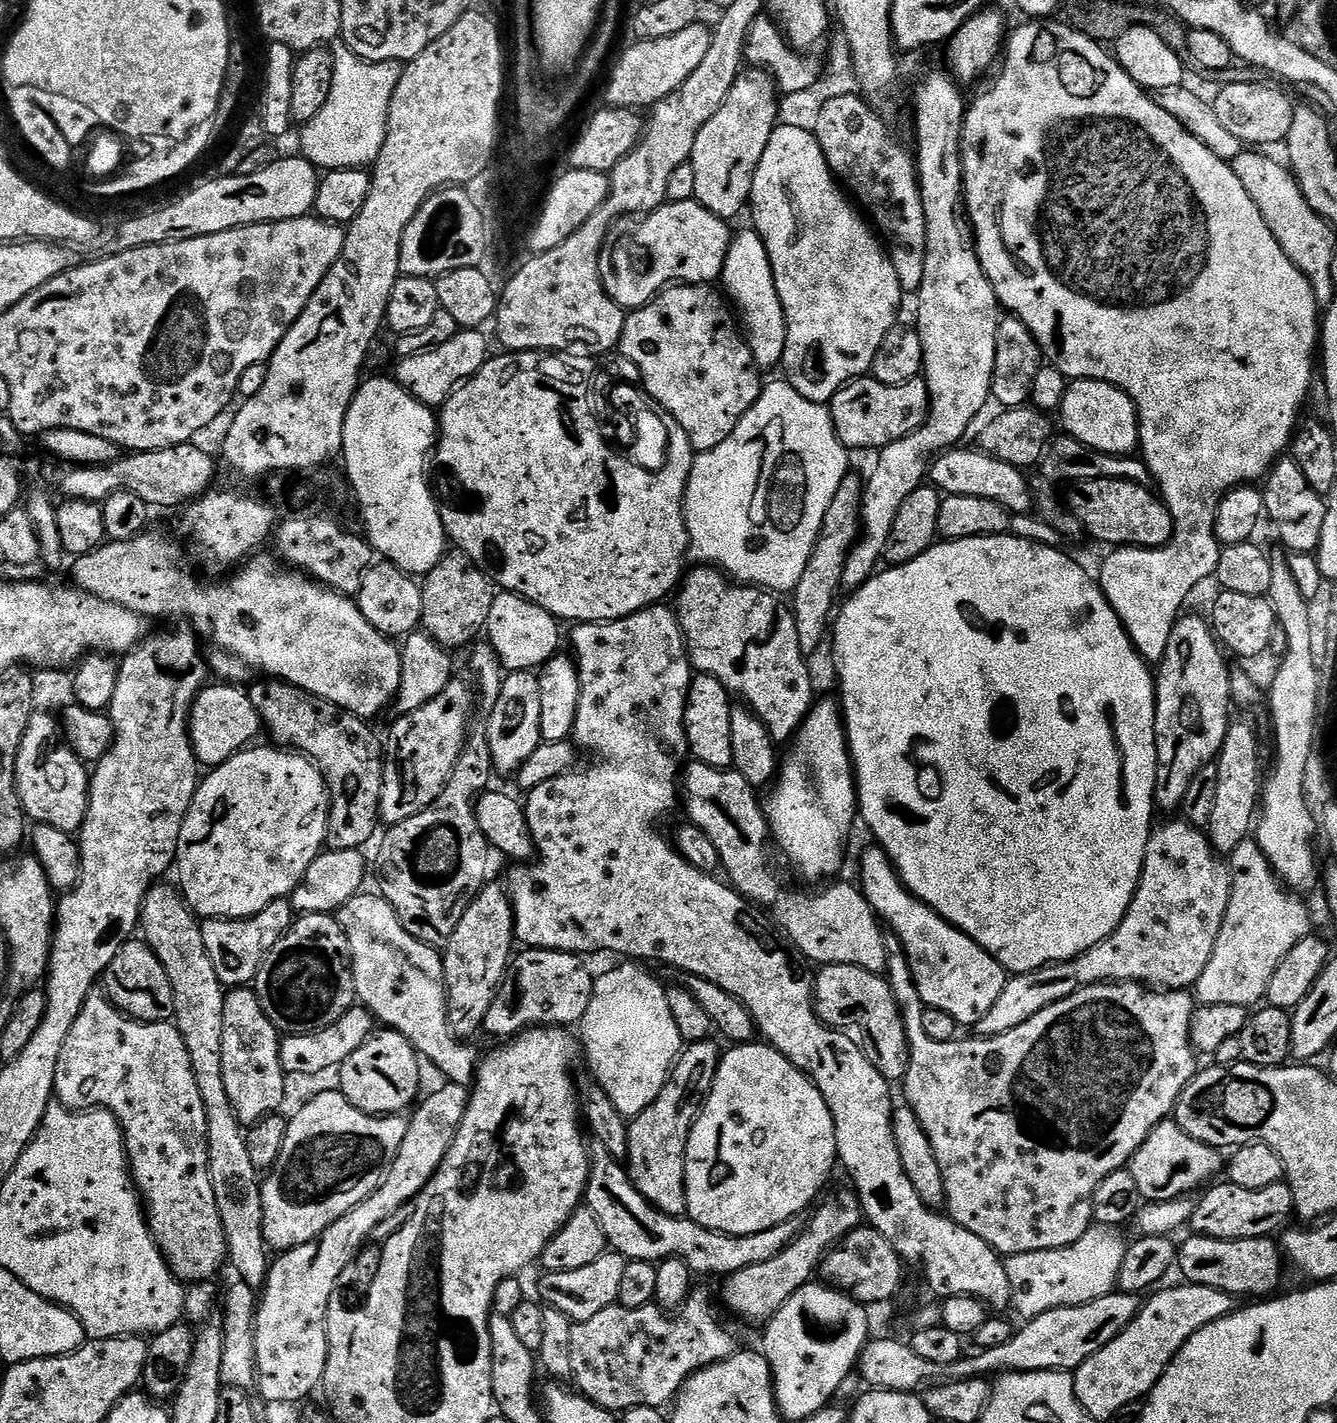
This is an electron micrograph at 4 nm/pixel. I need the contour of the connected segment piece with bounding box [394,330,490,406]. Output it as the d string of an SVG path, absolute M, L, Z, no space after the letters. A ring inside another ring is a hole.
M461 330L450 338L450 342L442 342L442 346L403 357L394 372L394 379L423 404L442 406L464 381L469 380L490 359L488 340L484 334L480 330Z

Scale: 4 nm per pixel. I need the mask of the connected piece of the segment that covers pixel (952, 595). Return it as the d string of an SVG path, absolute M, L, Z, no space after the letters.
M1011 534L937 542L922 554L918 554L914 562L885 567L873 574L862 587L855 589L849 595L852 597L843 601L830 632L830 645L832 644L832 652L836 655L836 676L840 679L838 703L842 709L844 731L848 734L848 751L852 754L852 767L856 773L859 819L862 824L864 820L865 826L872 831L872 836L876 839L873 841L883 848L884 853L892 860L892 865L908 891L914 893L926 906L934 909L942 919L951 922L959 932L965 932L971 940L978 942L978 946L985 948L1009 974L1033 972L1046 968L1049 964L1074 960L1086 950L1098 946L1098 942L1102 942L1110 934L1114 934L1130 906L1137 886L1140 885L1148 840L1152 837L1154 827L1152 812L1154 813L1156 799L1156 681L1153 669L1132 645L1128 631L1104 597L1099 583L1093 577L1092 580L1088 577L1088 572L1082 565L1075 564L1066 553L1060 551L1059 547L1043 548L1041 544Z

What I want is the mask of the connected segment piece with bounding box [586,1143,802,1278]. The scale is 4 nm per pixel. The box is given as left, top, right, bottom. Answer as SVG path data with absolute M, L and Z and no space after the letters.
M593 1143L590 1148L592 1170L588 1175L586 1207L598 1214L602 1230L606 1230L611 1251L620 1253L625 1261L650 1260L659 1262L671 1256L681 1256L692 1267L693 1273L704 1276L727 1278L746 1266L758 1266L770 1262L787 1244L791 1244L802 1231L799 1219L787 1220L770 1230L758 1234L731 1236L725 1232L715 1232L684 1216L671 1216L642 1198L642 1194L632 1185L625 1165L606 1154L606 1146Z

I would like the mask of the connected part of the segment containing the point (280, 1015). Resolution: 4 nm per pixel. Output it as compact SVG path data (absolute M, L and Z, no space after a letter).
M332 914L300 916L261 962L254 991L281 1034L310 1034L334 1026L357 1003L350 942L339 919Z

